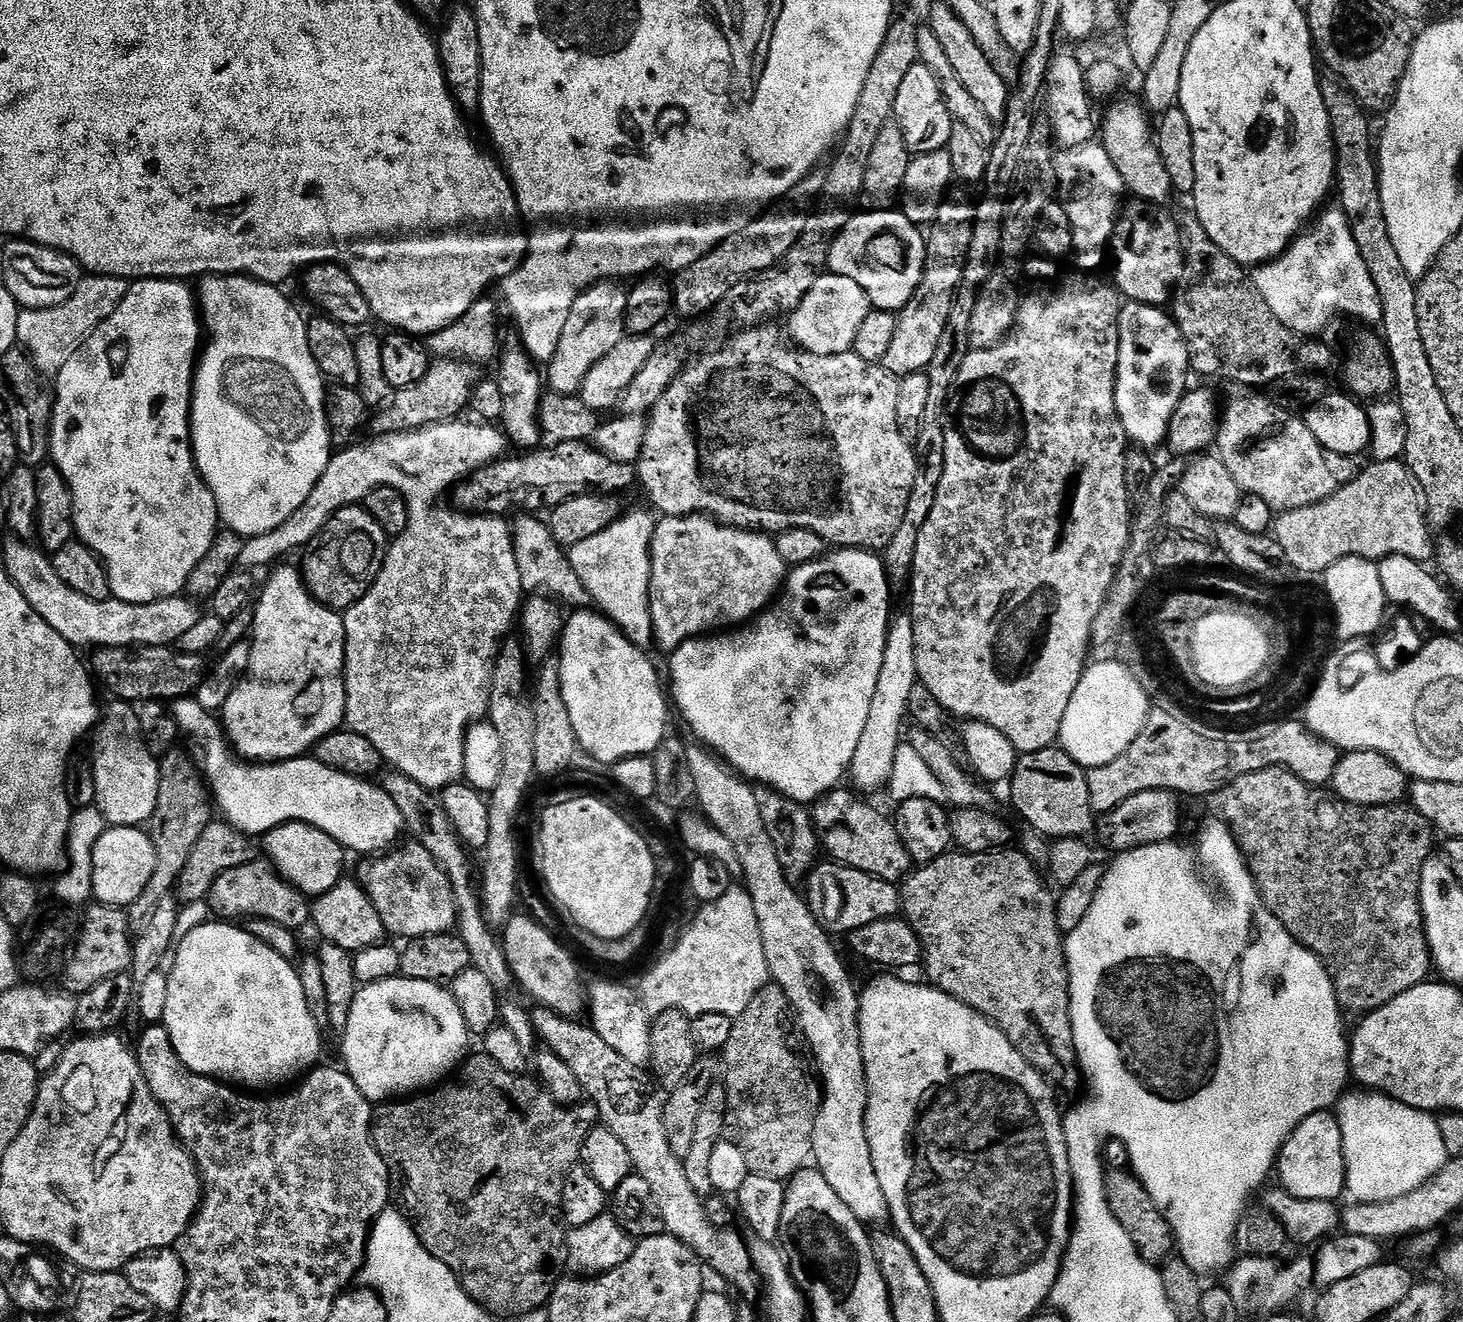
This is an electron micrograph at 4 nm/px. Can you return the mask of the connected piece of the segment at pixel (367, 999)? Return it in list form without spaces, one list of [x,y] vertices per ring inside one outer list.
[[[395,976],[382,982],[365,984],[357,991],[354,1006],[350,1006],[350,1018],[342,1033],[344,1061],[342,1067],[373,1102],[392,1102],[423,1093],[441,1082],[447,1081],[463,1065],[469,1055],[470,1033],[462,1010],[445,985],[434,982],[418,982],[405,976]]]

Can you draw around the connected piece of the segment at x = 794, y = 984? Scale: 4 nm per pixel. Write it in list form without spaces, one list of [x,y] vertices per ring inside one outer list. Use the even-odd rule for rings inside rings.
[[[689,743],[686,758],[690,762],[690,774],[694,774],[695,803],[700,804],[699,811],[705,820],[710,821],[718,830],[722,830],[726,838],[730,838],[730,842],[734,845],[734,854],[738,854],[738,862],[742,866],[742,884],[753,900],[771,979],[792,1003],[799,1031],[800,1028],[804,1031],[804,1036],[812,1047],[810,1056],[822,1081],[822,1099],[818,1118],[814,1122],[812,1139],[815,1167],[819,1168],[826,1182],[830,1182],[834,1194],[838,1194],[838,1198],[842,1198],[842,1202],[850,1206],[850,1210],[864,1225],[876,1226],[872,1224],[878,1223],[879,1220],[887,1221],[889,1214],[886,1194],[882,1194],[882,1182],[878,1182],[878,1174],[874,1170],[874,1158],[870,1154],[870,1142],[866,1138],[864,1119],[868,1105],[868,1079],[860,1041],[858,988],[852,985],[852,976],[848,973],[847,966],[840,961],[835,946],[832,945],[833,937],[816,921],[814,914],[808,909],[807,899],[801,893],[800,896],[796,893],[797,885],[789,880],[788,875],[782,870],[782,862],[778,862],[778,850],[774,850],[774,842],[770,834],[766,834],[766,822],[762,822],[762,810],[758,810],[756,788],[739,772],[732,771],[721,757],[705,747],[703,743]]]

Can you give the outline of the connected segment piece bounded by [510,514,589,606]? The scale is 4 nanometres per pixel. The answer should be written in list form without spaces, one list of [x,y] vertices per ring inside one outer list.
[[[520,514],[517,516],[520,517],[516,521],[513,519],[510,524],[512,530],[512,549],[514,550],[514,558],[518,562],[518,578],[522,582],[524,592],[551,597],[551,599],[564,606],[567,606],[567,604],[576,604],[572,606],[587,605],[589,598],[586,586],[582,586],[582,578],[578,578],[578,574],[574,574],[574,566],[569,553],[561,548],[558,541],[554,538],[551,528],[548,527],[547,523],[539,515]]]

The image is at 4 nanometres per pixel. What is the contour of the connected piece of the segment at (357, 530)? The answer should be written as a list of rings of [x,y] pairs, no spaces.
[[[349,506],[338,510],[326,522],[326,526],[303,549],[304,561],[298,567],[304,577],[304,586],[315,600],[322,602],[335,612],[343,613],[350,606],[354,606],[368,593],[370,586],[378,578],[384,565],[384,557],[388,555],[390,537],[385,534],[384,527],[362,506]]]

